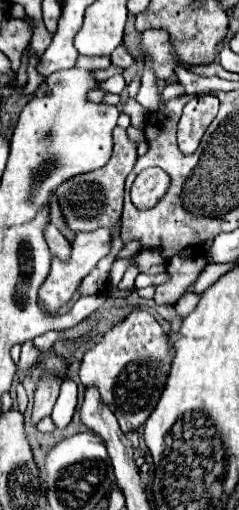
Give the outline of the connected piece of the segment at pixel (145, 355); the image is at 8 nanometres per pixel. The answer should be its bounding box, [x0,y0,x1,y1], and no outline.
[80,310,172,432]

